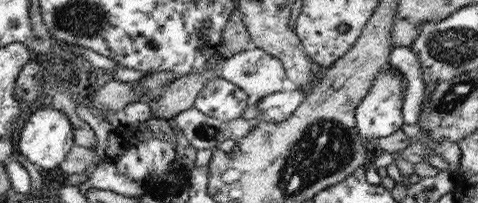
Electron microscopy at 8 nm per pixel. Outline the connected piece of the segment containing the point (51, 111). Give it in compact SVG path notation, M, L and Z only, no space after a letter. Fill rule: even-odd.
M44 102L40 107L31 111L26 116L23 125L22 135L19 137L19 154L24 155L31 163L38 165L41 170L53 169L60 165L73 147L73 125L69 123L67 116L61 111L55 109L48 103Z

